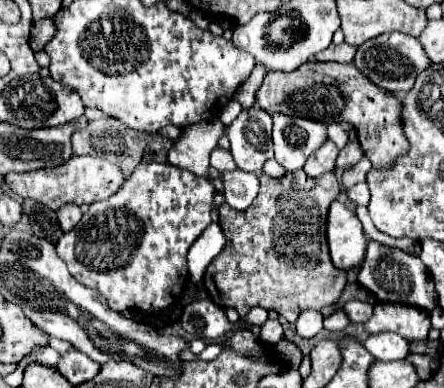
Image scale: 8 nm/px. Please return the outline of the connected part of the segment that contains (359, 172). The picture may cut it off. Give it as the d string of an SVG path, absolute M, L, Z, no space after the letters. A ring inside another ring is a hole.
M366 156L358 164L354 164L352 168L348 168L342 174L342 186L344 186L344 190L348 190L348 186L354 186L358 182L366 182L366 174L368 174L370 168L372 168L372 164L368 162Z

